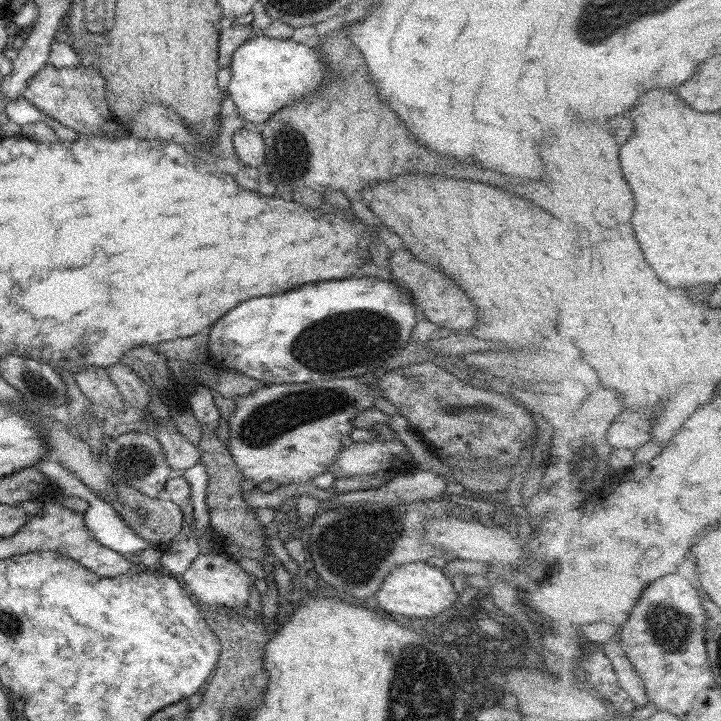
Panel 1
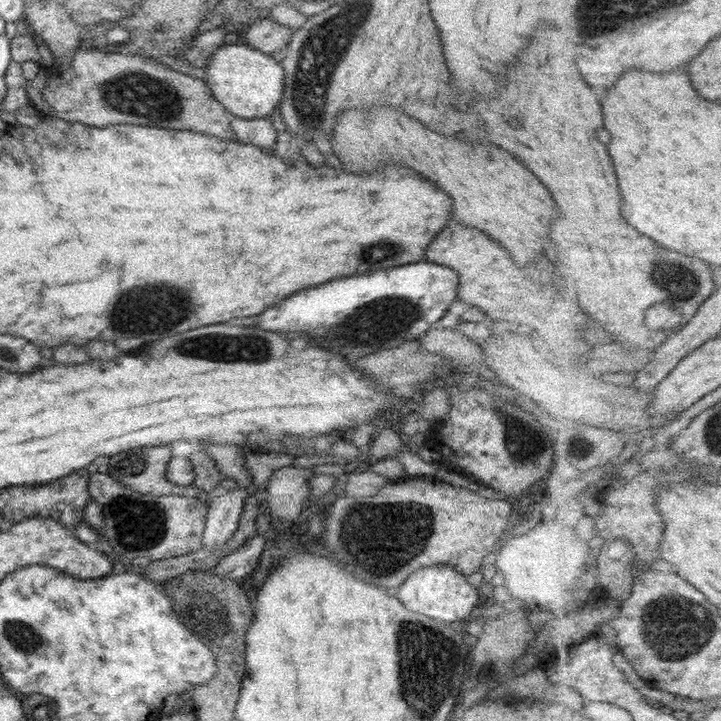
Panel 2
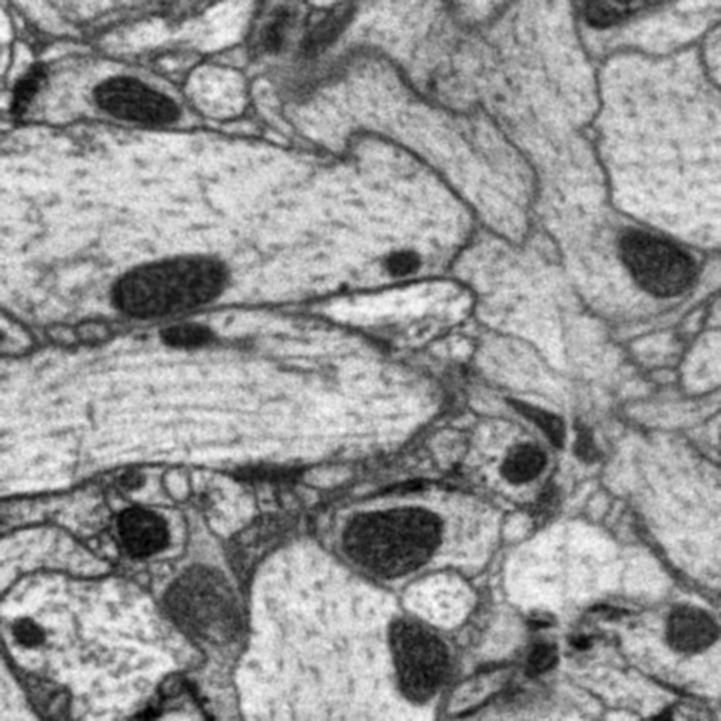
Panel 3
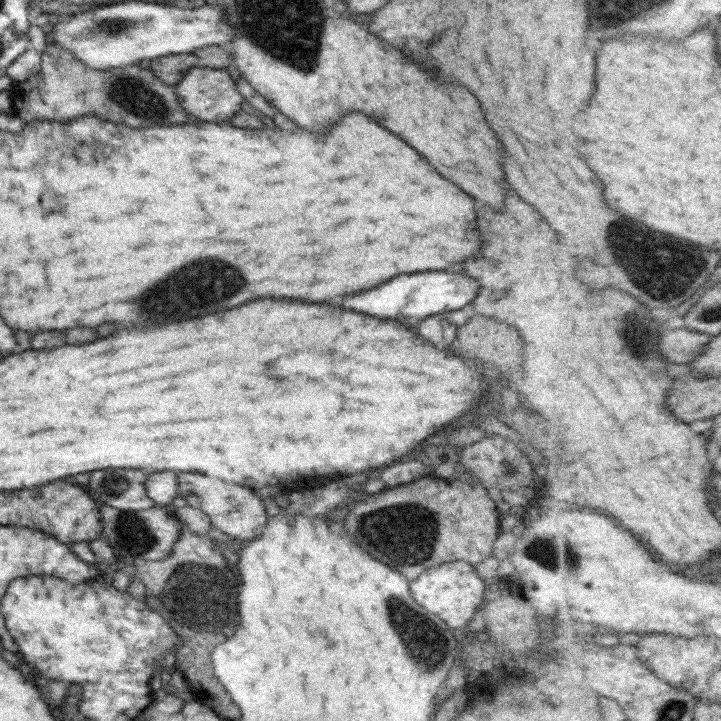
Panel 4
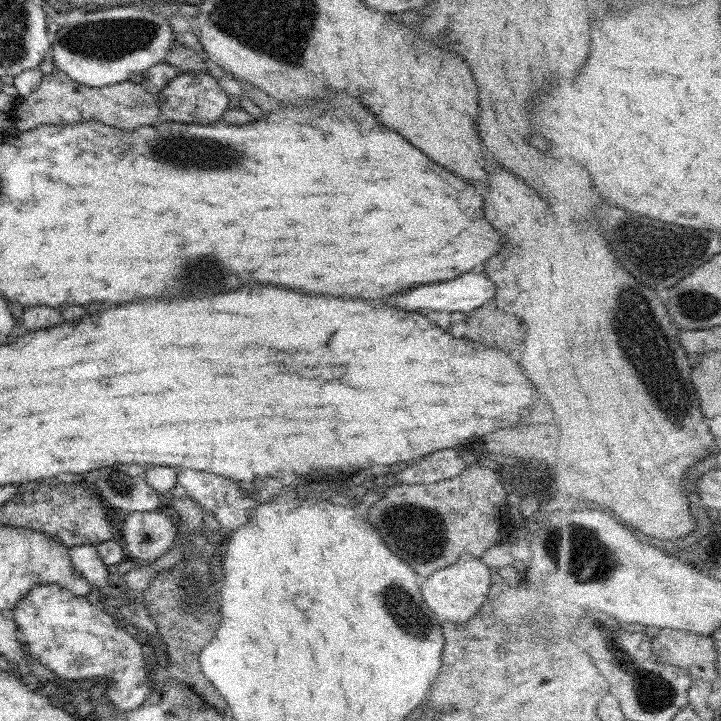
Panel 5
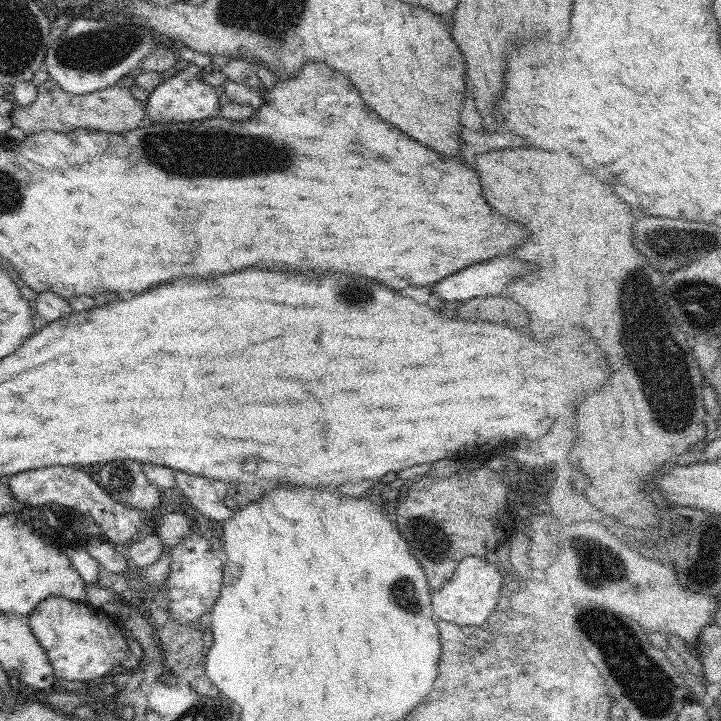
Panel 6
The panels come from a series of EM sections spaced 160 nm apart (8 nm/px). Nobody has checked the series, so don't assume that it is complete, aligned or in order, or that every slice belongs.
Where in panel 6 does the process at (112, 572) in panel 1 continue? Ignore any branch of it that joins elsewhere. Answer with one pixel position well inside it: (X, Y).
(11, 569)

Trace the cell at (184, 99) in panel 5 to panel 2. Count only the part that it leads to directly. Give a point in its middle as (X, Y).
(248, 81)

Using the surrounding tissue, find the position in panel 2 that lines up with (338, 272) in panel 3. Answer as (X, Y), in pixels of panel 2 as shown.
(328, 271)

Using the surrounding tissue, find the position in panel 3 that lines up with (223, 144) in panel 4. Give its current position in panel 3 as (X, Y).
(213, 143)

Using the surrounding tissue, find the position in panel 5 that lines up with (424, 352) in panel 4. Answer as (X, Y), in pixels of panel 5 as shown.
(430, 355)

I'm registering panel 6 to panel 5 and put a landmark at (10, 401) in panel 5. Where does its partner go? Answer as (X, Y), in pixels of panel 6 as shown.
(22, 398)

